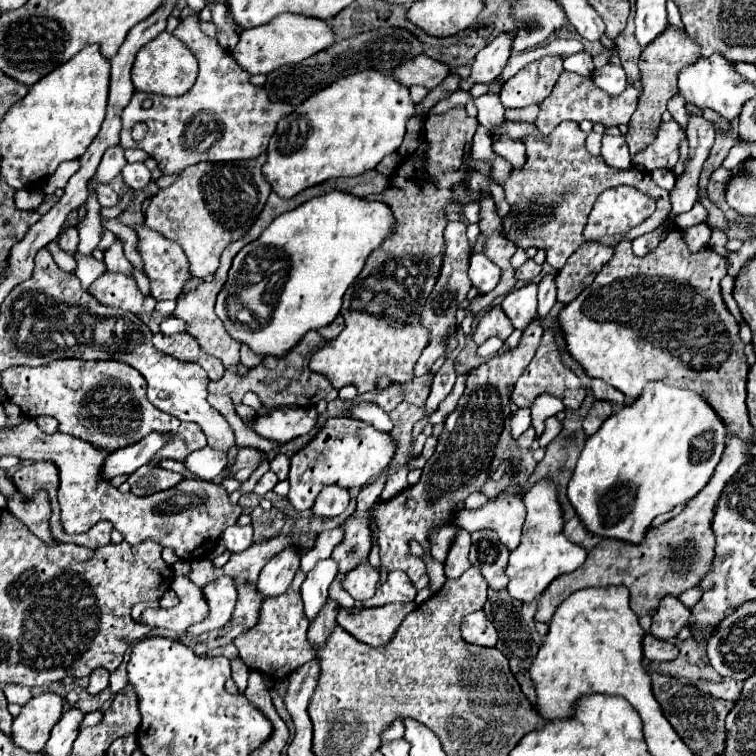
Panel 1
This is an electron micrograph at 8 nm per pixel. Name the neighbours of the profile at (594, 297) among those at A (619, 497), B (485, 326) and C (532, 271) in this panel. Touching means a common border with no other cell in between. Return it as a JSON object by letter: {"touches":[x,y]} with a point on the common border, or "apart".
{"A":{"touches":[689,389]},"B":"apart","C":"apart"}

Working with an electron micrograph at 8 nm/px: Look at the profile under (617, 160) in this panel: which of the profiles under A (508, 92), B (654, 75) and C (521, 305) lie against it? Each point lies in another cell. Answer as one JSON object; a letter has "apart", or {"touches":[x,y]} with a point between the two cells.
{"A":"apart","B":{"touches":[627,146]},"C":"apart"}

